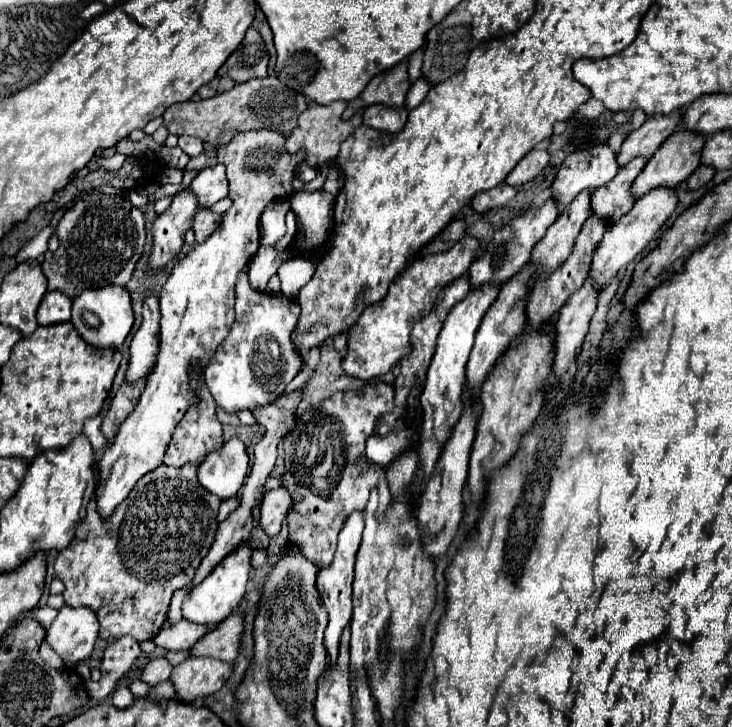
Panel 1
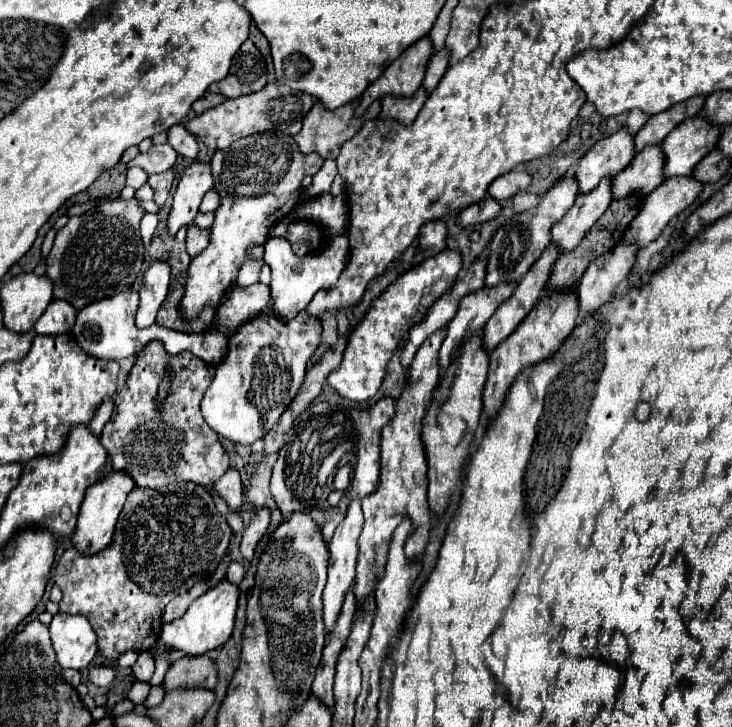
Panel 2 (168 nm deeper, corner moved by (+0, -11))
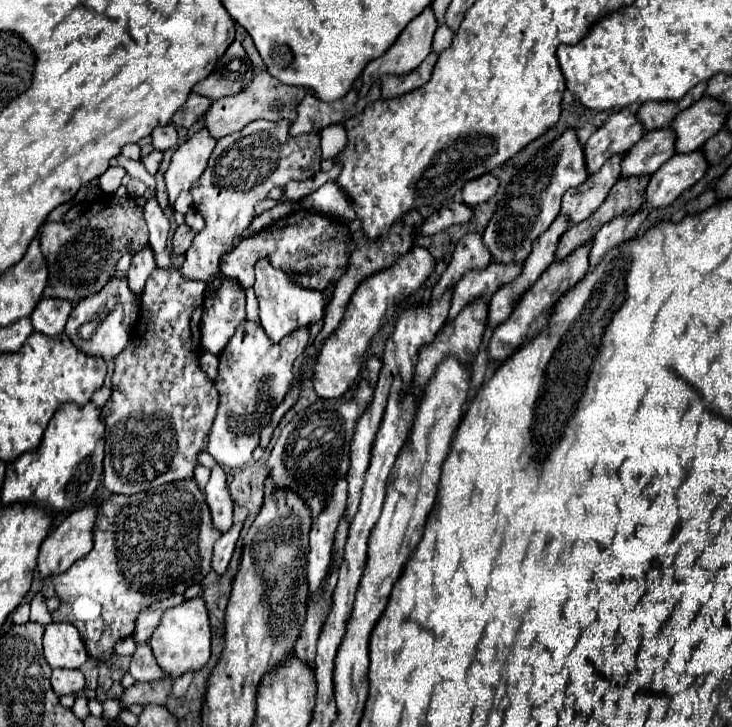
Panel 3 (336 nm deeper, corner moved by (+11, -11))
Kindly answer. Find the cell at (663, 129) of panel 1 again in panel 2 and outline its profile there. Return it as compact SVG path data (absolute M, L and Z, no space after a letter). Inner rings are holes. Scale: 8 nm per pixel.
M689 99L687 103L677 103L671 109L663 111L663 115L653 115L645 123L645 127L635 135L635 151L641 151L645 145L663 143L663 139L687 117L701 113L705 99Z

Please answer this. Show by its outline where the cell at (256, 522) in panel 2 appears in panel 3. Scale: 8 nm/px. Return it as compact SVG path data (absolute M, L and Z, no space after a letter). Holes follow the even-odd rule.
M234 523L232 529L216 541L214 557L212 557L212 569L214 569L216 573L220 573L220 575L226 573L226 567L228 567L228 563L230 563L230 559L232 559L236 541L238 541L240 531L242 531L242 525L244 525L244 523Z

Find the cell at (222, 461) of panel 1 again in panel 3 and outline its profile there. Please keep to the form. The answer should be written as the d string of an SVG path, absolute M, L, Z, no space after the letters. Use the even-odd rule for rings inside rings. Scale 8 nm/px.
M214 467L210 481L206 485L206 501L212 511L214 527L218 527L222 533L226 533L232 527L232 497L226 487L226 473L222 467Z

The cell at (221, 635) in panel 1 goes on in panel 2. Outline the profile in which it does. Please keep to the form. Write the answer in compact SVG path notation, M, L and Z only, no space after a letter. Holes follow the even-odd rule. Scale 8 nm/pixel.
M201 655L201 657L177 657L169 671L165 673L163 687L165 691L171 689L191 689L191 687L203 687L213 689L217 681L217 667L215 663Z

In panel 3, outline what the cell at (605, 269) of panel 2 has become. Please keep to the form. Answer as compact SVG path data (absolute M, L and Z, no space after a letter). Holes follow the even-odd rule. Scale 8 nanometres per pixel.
M632 215L628 219L612 219L612 223L606 223L598 233L590 249L590 269L596 269L598 263L604 259L604 255L636 237L636 225L642 221L640 215Z

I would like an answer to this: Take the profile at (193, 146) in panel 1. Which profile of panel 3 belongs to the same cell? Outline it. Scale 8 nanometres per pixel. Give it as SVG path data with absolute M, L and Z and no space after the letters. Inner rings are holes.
M170 123L166 127L156 127L152 131L152 145L158 151L168 151L168 149L176 149L178 147L178 133L176 127Z

